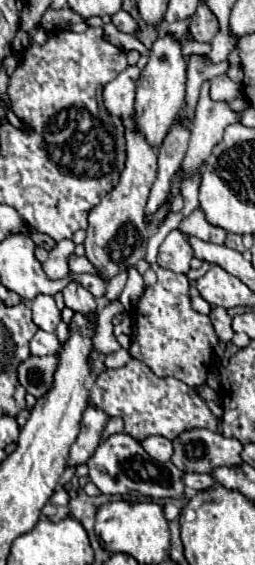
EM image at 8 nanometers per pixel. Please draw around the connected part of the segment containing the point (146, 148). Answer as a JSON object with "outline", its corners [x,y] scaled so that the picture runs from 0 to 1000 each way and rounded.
{"outline":[[[525,207],[478,211],[486,239],[494,239],[494,285],[471,306],[463,327],[400,349],[400,356],[345,381],[337,405],[337,455],[400,480],[400,494],[439,494],[471,476],[494,476],[518,465],[541,465],[573,448],[580,405],[565,391],[573,352],[588,331],[612,317],[612,267],[565,246],[565,239],[533,228]]]}

